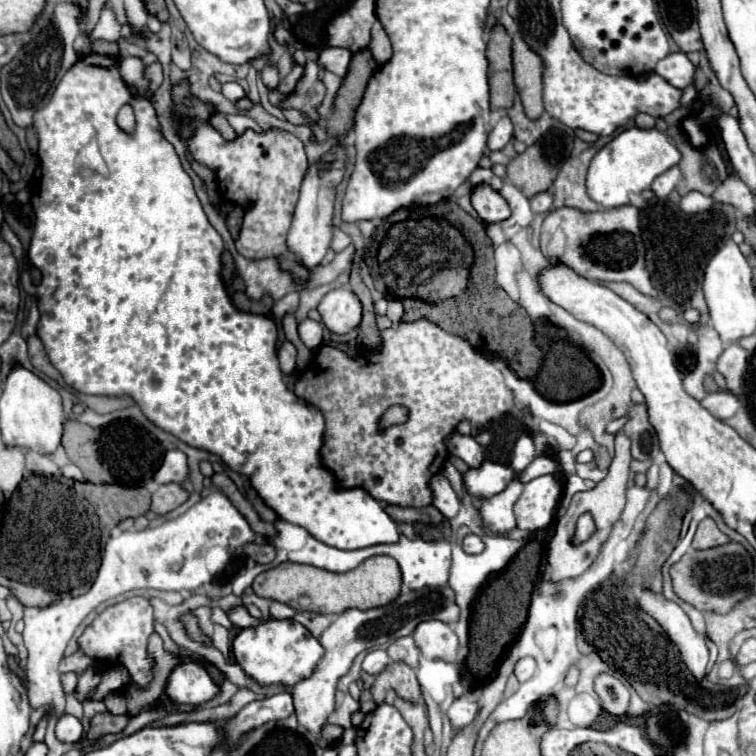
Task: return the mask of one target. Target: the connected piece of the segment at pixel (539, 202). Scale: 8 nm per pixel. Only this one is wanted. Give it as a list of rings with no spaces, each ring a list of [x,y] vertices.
[[[545,191],[545,193],[539,193],[531,199],[531,209],[535,213],[549,213],[553,209],[553,197]]]

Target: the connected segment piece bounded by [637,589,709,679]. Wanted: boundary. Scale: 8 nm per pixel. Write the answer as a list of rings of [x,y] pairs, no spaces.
[[[641,589],[641,595],[637,601],[641,609],[649,613],[667,631],[671,641],[679,647],[681,659],[685,661],[693,677],[703,679],[707,671],[709,651],[703,637],[695,633],[685,611],[677,603],[665,599],[661,593],[655,593],[651,589]]]

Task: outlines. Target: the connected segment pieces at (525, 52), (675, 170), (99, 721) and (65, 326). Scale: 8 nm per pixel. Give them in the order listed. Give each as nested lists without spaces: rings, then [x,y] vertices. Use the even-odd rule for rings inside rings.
[[[515,33],[513,35],[513,79],[525,115],[529,119],[539,119],[539,115],[543,115],[541,73],[543,73],[541,57],[527,47],[527,43],[519,33]]]
[[[671,167],[671,169],[667,169],[663,175],[659,175],[659,177],[651,183],[651,191],[653,191],[657,197],[667,197],[667,195],[675,189],[675,185],[679,183],[679,179],[681,179],[679,167]]]
[[[109,711],[105,713],[97,713],[91,719],[91,729],[89,729],[89,739],[99,739],[107,733],[119,733],[125,729],[125,725],[129,723],[129,715],[111,715]]]
[[[93,53],[81,57],[67,71],[67,75],[63,75],[63,79],[59,81],[49,103],[59,103],[59,107],[75,107],[75,111],[79,111],[79,115],[87,115],[87,119],[91,119],[91,127],[95,127],[95,139],[99,139],[101,155],[109,167],[109,177],[101,177],[101,175],[81,177],[79,171],[73,169],[75,159],[59,159],[59,155],[51,155],[51,147],[47,147],[47,139],[43,139],[43,135],[47,135],[47,131],[37,131],[41,165],[39,165],[39,173],[37,173],[37,191],[31,193],[31,203],[35,209],[35,231],[33,231],[33,239],[31,239],[31,263],[43,273],[43,279],[39,285],[35,285],[29,277],[29,273],[23,271],[21,283],[29,295],[37,297],[39,313],[41,313],[41,319],[37,323],[37,337],[45,345],[49,361],[63,375],[65,383],[71,389],[75,389],[77,393],[87,393],[87,395],[111,395],[111,397],[131,395],[135,399],[137,407],[143,411],[143,415],[151,423],[155,423],[159,429],[179,437],[181,441],[185,441],[191,447],[207,449],[209,453],[219,455],[233,471],[239,471],[251,479],[253,489],[259,493],[259,497],[265,501],[265,505],[271,507],[279,515],[279,519],[293,523],[293,525],[299,525],[299,527],[307,527],[307,531],[315,539],[319,539],[331,547],[361,549],[361,547],[379,545],[379,543],[395,543],[395,539],[399,539],[399,525],[397,525],[397,521],[393,521],[387,515],[383,505],[363,489],[337,489],[337,481],[335,481],[333,473],[321,465],[319,449],[321,449],[323,431],[325,431],[323,415],[315,405],[309,405],[309,403],[301,401],[299,397],[295,397],[291,391],[287,391],[287,387],[283,383],[281,369],[279,369],[277,351],[275,351],[277,325],[273,323],[273,319],[269,319],[265,315],[237,311],[233,307],[233,303],[225,291],[223,279],[221,279],[223,239],[207,221],[203,207],[195,195],[191,177],[183,171],[181,161],[179,161],[173,145],[163,137],[153,103],[145,101],[145,99],[131,97],[127,83],[123,83],[123,79],[119,75],[119,61],[115,57],[93,55]],[[125,103],[131,103],[133,111],[135,111],[137,125],[135,125],[133,133],[125,133],[123,129],[119,129],[119,125],[115,121],[119,109]]]

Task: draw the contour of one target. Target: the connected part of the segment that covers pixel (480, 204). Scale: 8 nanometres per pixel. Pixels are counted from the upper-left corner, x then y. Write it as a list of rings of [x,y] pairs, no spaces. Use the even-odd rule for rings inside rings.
[[[489,185],[475,187],[471,193],[471,201],[473,201],[473,207],[477,209],[479,217],[487,223],[503,221],[511,213],[507,201],[497,191],[493,191]]]

